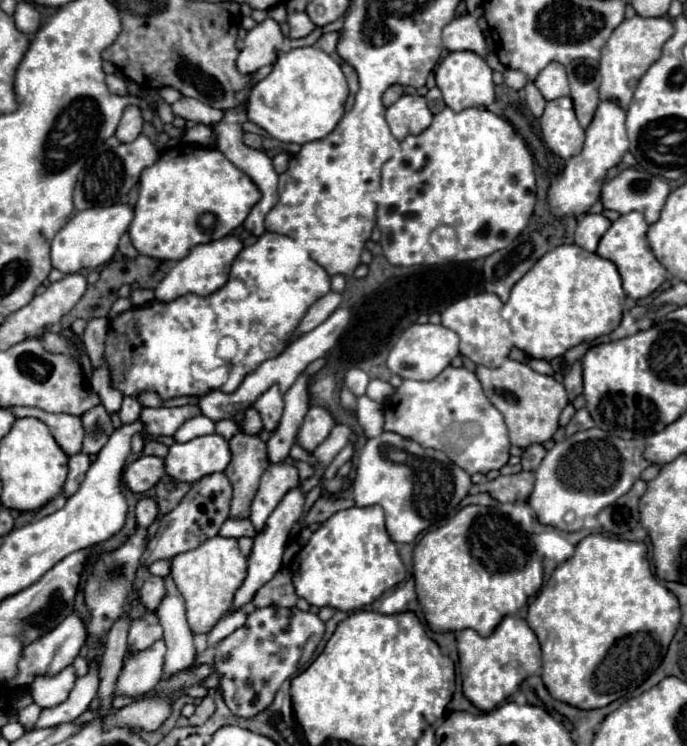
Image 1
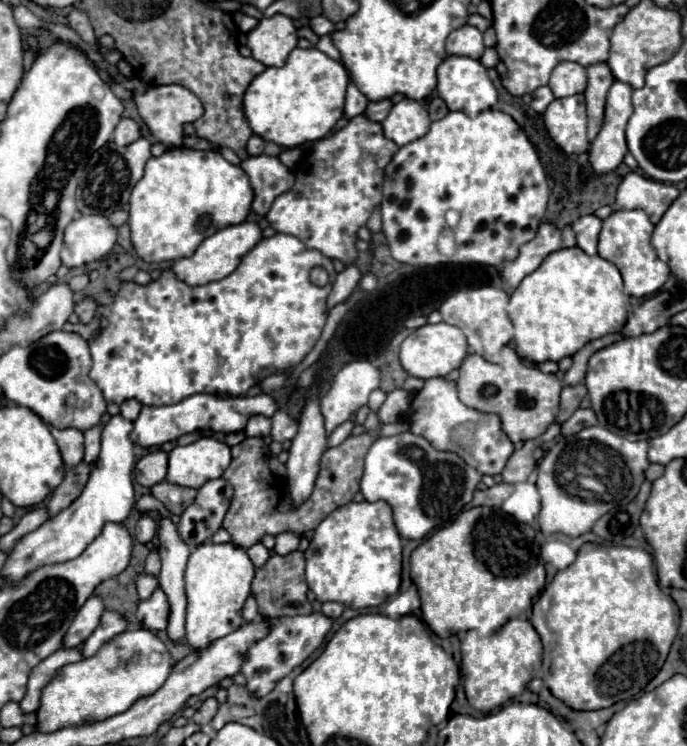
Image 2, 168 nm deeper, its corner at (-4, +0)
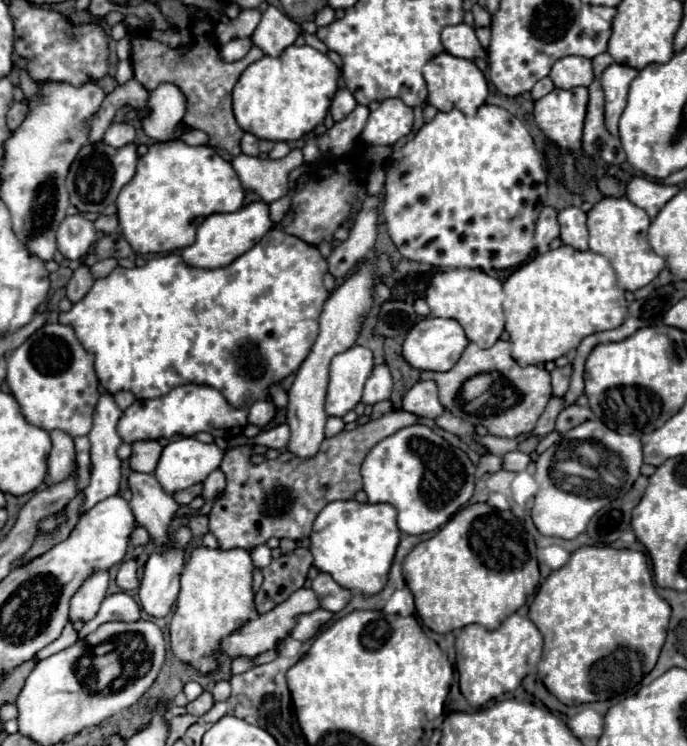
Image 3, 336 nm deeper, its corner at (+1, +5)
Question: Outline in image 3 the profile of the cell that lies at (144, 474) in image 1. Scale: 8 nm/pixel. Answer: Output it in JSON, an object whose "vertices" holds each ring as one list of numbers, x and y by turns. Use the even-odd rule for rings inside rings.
{"vertices":[[135,441,133,453,129,459,129,465,133,471,141,473,153,473,157,467,157,461,161,457,161,443,159,441]]}

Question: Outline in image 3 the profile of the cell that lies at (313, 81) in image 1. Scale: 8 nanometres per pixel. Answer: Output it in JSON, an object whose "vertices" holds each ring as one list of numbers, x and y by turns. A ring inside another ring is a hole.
{"vertices":[[303,45,287,47,279,57,265,55,251,63,233,87,233,113,239,127,267,141,297,141,323,123,337,91,339,71,321,51]]}

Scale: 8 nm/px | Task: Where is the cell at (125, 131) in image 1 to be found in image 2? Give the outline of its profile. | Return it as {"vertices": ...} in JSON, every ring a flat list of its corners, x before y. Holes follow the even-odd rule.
{"vertices":[[122,118,114,130,114,142,118,146,126,146,138,138,140,138,140,126,132,118]]}

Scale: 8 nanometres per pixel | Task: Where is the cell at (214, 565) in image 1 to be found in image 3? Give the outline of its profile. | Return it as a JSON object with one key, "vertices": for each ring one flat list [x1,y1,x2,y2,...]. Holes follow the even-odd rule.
{"vertices":[[197,547,191,551,191,557,181,575,181,591,177,597,177,607,169,625,171,633,171,649,179,661,191,665,199,673,213,673,219,665,217,655,221,651,221,641,237,631,241,625,249,621,253,609,253,561,245,549,221,551]]}

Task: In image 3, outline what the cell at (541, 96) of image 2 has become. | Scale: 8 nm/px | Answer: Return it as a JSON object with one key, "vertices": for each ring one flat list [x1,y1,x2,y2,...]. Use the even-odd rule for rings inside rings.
{"vertices":[[543,77,543,79,539,79,537,83,535,83,535,87,531,89,531,95,533,95,533,99,537,101,537,99,541,99,543,95,547,95,547,93,551,93,555,89,555,85,553,85,553,81,549,79,549,77]]}

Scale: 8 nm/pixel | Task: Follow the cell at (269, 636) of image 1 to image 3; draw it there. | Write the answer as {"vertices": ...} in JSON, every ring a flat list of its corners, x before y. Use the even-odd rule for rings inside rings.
{"vertices":[[317,609,317,611,313,611,313,613,301,615,301,617,297,619,297,627,289,633,289,637,299,639,299,641,307,641,307,639,311,639,311,637,319,631,319,627,325,625,331,617,333,617,333,613,327,611,327,609]]}

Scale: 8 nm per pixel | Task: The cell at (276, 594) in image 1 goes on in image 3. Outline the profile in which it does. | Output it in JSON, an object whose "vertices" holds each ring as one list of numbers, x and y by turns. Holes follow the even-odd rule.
{"vertices":[[297,547,289,555,273,559,269,567,263,569,263,585,255,593,257,613,267,613,279,603,283,603,293,591,305,585,307,573,313,565,313,555,305,547]]}

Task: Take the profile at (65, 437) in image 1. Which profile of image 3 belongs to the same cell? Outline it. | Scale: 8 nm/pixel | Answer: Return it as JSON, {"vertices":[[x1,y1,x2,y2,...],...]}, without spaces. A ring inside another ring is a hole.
{"vertices":[[51,431,51,453,47,461,47,475,51,483,61,483,71,477,75,467,75,447,73,439,63,431]]}

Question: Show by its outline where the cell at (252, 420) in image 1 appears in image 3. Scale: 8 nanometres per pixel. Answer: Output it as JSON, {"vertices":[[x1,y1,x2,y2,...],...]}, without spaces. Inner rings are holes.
{"vertices":[[257,401,249,407,249,423,257,427,265,427,275,417,275,405,271,401]]}

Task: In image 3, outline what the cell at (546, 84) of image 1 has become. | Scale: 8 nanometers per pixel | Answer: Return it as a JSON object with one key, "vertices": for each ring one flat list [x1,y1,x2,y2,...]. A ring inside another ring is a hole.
{"vertices":[[563,57,553,67,549,77,553,79,555,87,559,89,573,89,573,87,587,87,593,81,593,65,587,57]]}

